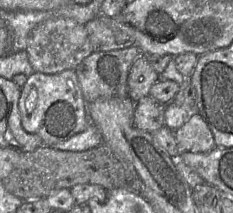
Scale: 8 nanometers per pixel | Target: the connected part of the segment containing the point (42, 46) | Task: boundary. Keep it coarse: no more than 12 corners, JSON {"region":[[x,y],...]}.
{"region":[[51,17],[30,33],[34,72],[58,74],[93,53],[84,24]]}

